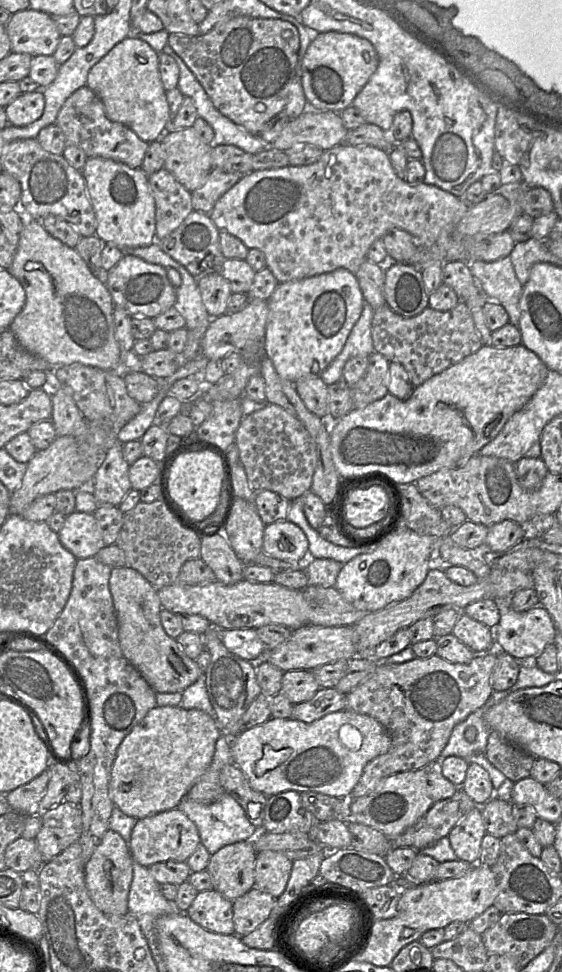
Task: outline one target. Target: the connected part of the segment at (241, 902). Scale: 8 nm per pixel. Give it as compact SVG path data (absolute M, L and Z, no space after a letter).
M253 887L233 904L234 933L239 937L258 928L271 914L275 898Z

